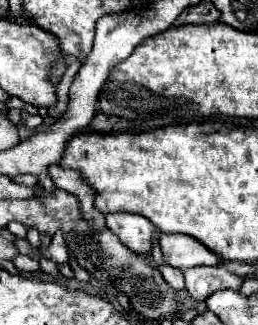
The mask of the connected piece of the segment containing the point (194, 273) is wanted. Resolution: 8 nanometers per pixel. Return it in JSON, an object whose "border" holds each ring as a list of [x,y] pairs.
{"border":[[[196,266],[182,270],[186,278],[186,288],[194,300],[206,300],[216,290],[240,290],[242,282],[236,274],[230,274],[222,268],[210,268],[210,266]]]}

